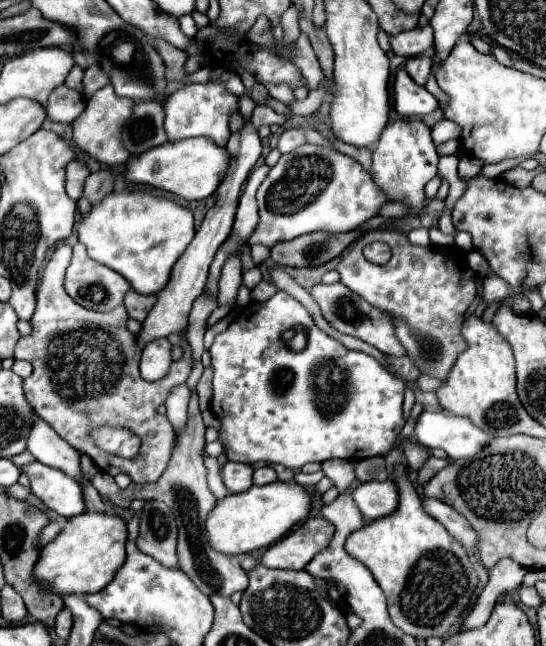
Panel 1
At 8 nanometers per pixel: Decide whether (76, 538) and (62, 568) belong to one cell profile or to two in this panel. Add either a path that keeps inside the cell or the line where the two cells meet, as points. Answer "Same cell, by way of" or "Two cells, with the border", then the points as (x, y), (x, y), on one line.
Same cell, by way of (68, 564)

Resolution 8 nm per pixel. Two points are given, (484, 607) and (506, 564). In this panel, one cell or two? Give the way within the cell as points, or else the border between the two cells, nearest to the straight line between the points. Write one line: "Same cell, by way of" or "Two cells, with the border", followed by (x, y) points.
Same cell, by way of (498, 586)

